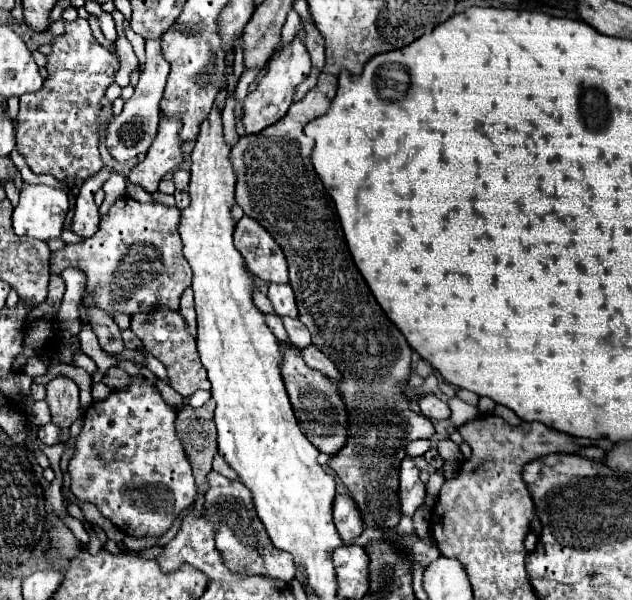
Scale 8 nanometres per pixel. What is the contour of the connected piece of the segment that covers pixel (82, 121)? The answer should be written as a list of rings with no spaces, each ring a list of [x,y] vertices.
[[[78,18],[75,22],[65,22],[65,26],[65,36],[59,36],[51,44],[53,52],[47,56],[49,76],[43,88],[19,98],[17,148],[35,174],[51,174],[57,180],[75,178],[77,186],[81,186],[103,168],[97,114],[105,90],[119,72],[119,60],[109,50],[95,44],[87,20]]]

